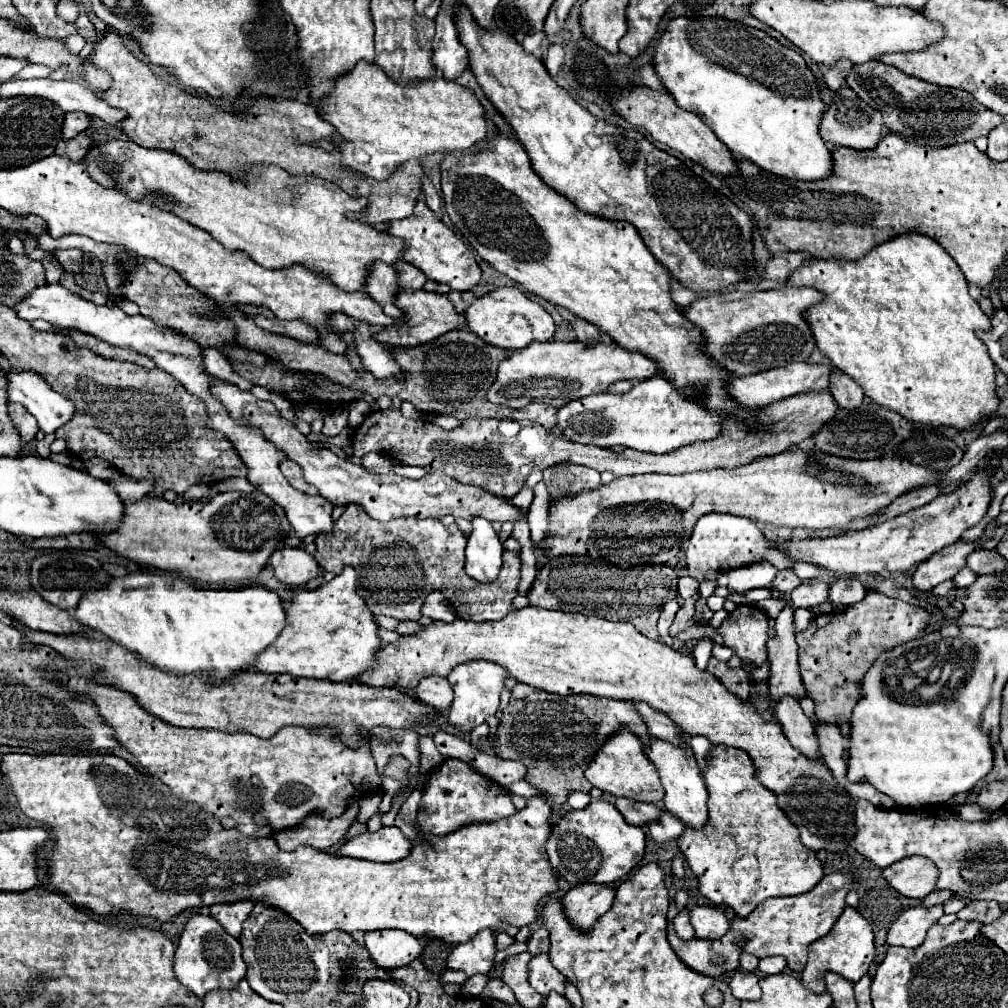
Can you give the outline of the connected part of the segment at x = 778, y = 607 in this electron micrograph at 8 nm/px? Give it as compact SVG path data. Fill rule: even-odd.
M770 597L770 599L762 599L762 601L758 601L756 603L768 617L776 617L780 611L782 611L782 607L784 607L784 603L780 603L778 599L774 599L774 597Z

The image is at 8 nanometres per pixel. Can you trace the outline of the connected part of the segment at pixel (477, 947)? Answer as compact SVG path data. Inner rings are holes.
M480 931L470 941L460 943L452 955L448 957L450 969L460 969L466 975L474 973L490 973L494 967L496 957L496 933L494 931Z

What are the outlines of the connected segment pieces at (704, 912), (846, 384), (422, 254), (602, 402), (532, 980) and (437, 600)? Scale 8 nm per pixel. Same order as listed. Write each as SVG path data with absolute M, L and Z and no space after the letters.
M694 907L690 911L690 923L700 939L720 939L730 927L730 921L720 907Z
M834 373L830 379L830 389L836 399L836 403L848 411L854 411L864 403L864 393L860 385L854 383L846 373Z
M424 201L416 203L416 209L410 217L400 219L400 221L392 221L386 229L388 233L402 237L408 245L408 249L404 251L404 259L412 265L416 265L420 271L424 271L424 275L432 281L438 283L446 283L448 287L452 287L454 291L472 291L480 277L482 277L482 269L478 267L472 251L456 237L456 233L452 229L448 229L428 207Z
M660 375L634 385L628 393L598 393L566 403L556 411L556 419L562 435L574 443L606 449L624 445L650 453L668 453L694 441L714 439L720 431L720 423L726 421L720 415L708 413L702 405L688 401L684 393L678 393L672 383Z
M540 953L540 955L534 955L528 965L528 983L542 997L546 997L550 991L564 995L566 979L564 975L560 975L560 971L556 971L556 967L552 967L548 953Z
M432 591L422 605L422 615L438 621L454 621L456 613L452 611L452 605L444 599L442 591Z

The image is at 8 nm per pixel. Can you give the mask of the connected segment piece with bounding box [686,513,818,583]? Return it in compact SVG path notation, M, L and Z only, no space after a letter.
M716 513L704 515L694 525L694 533L692 533L692 537L688 541L688 549L686 549L688 575L694 577L698 583L706 581L706 573L710 573L710 571L724 573L730 569L752 565L760 559L766 559L776 569L791 567L796 575L800 575L800 579L811 579L816 576L818 570L814 564L788 561L786 555L780 555L780 551L776 551L776 547L770 545L770 541L764 537L764 533L758 529L758 525L752 519L744 519L740 515L716 515Z

